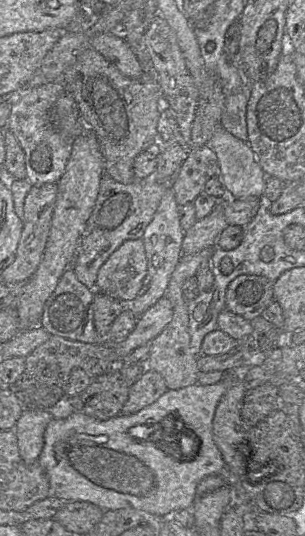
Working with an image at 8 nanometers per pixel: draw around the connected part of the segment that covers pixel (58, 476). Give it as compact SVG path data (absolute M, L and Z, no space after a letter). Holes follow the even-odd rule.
M252 352L255 353L251 353L242 365L225 372L218 383L168 389L154 403L135 414L98 420L73 412L65 419L53 418L46 427L44 445L37 460L47 474L49 496L65 502L90 502L103 511L133 508L162 518L170 517L177 510L191 510L199 482L209 475L225 473L225 462L213 438L213 418L226 391L237 382L245 381L248 368L266 353ZM169 415L184 423L185 428L181 429L196 443L195 455L198 454L195 457L177 457L183 454L178 440L159 445L163 431L166 432L159 429Z

